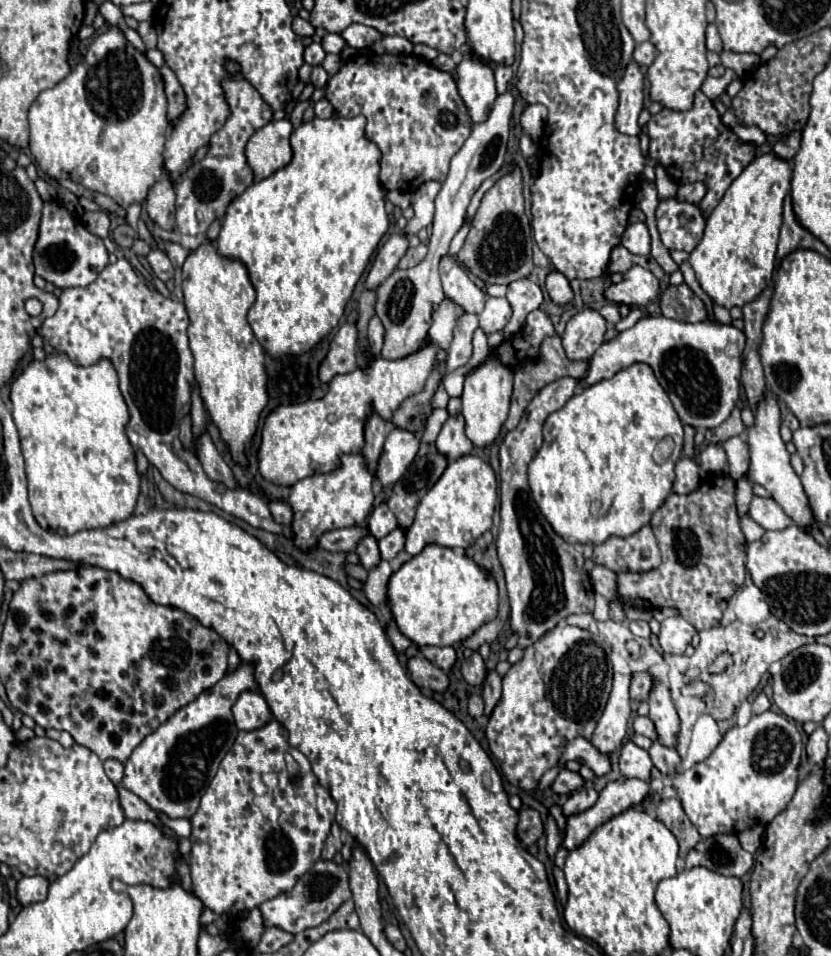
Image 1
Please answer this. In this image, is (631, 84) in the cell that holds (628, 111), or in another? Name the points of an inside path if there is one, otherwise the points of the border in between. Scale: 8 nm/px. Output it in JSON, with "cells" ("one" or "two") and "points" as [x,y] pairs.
{"cells":"one","points":[[623,99]]}

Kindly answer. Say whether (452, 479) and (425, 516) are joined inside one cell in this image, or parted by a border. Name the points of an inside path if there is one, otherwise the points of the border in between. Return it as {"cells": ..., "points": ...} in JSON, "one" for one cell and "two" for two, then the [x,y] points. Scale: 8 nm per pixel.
{"cells":"one","points":[[440,489],[423,508]]}

